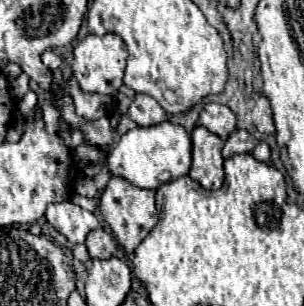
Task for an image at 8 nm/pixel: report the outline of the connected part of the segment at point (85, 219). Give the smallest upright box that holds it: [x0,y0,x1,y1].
[46,200,100,244]

